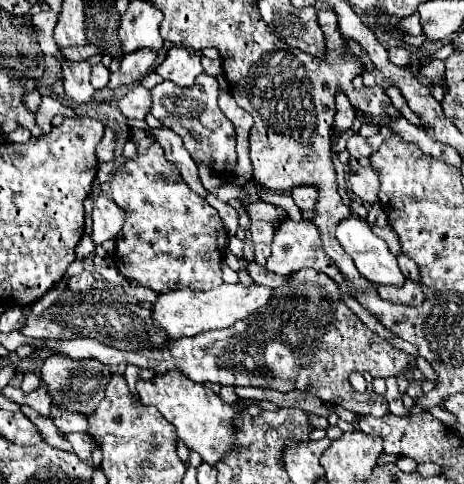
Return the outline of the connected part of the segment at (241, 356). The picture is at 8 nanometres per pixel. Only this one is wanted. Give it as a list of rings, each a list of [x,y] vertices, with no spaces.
[[[311,268],[291,274],[289,280],[273,288],[273,296],[261,312],[247,320],[239,320],[233,328],[203,332],[193,338],[179,338],[161,348],[141,348],[135,352],[123,352],[93,338],[45,340],[43,348],[35,348],[33,352],[39,350],[51,350],[53,354],[63,354],[73,360],[93,358],[111,368],[117,368],[123,362],[137,364],[141,368],[155,368],[157,374],[177,368],[199,384],[215,382],[221,386],[259,386],[277,392],[305,390],[323,402],[343,406],[359,416],[371,414],[375,418],[383,418],[389,412],[385,396],[373,390],[363,394],[355,392],[349,382],[349,374],[369,372],[373,378],[397,378],[399,374],[417,368],[413,356],[371,332],[347,308],[335,280]]]

